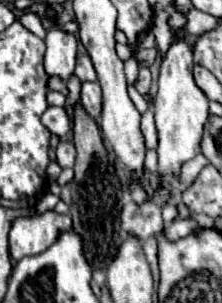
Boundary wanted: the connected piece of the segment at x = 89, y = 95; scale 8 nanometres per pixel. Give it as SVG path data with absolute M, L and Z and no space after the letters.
M84 82L80 102L82 102L84 110L98 122L100 112L102 112L102 88L100 88L100 84L98 82Z

